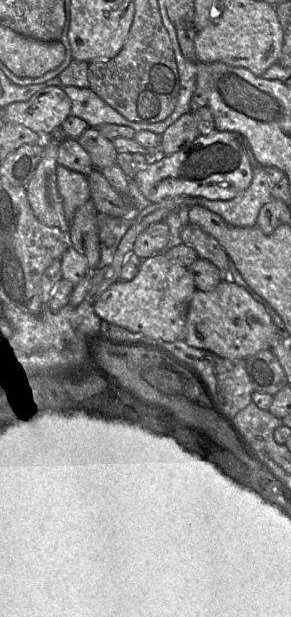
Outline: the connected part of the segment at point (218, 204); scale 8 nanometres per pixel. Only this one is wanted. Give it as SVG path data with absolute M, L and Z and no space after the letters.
M255 167L250 186L230 200L211 200L194 197L195 204L218 214L226 223L235 227L256 226L259 211L272 200L272 184L268 180L265 168Z

